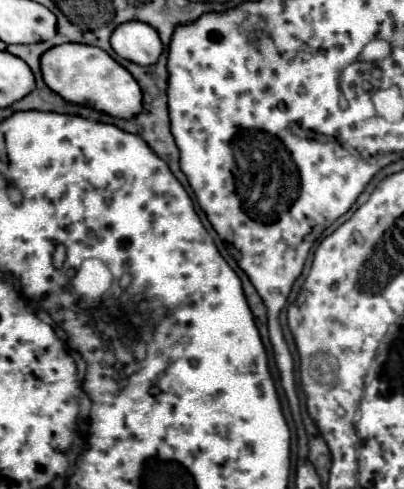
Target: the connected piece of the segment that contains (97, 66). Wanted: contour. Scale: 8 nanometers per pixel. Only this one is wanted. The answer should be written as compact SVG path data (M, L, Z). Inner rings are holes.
M78 43L58 45L42 55L42 75L46 85L70 103L88 105L118 119L134 119L142 111L142 91L134 77L98 47Z

